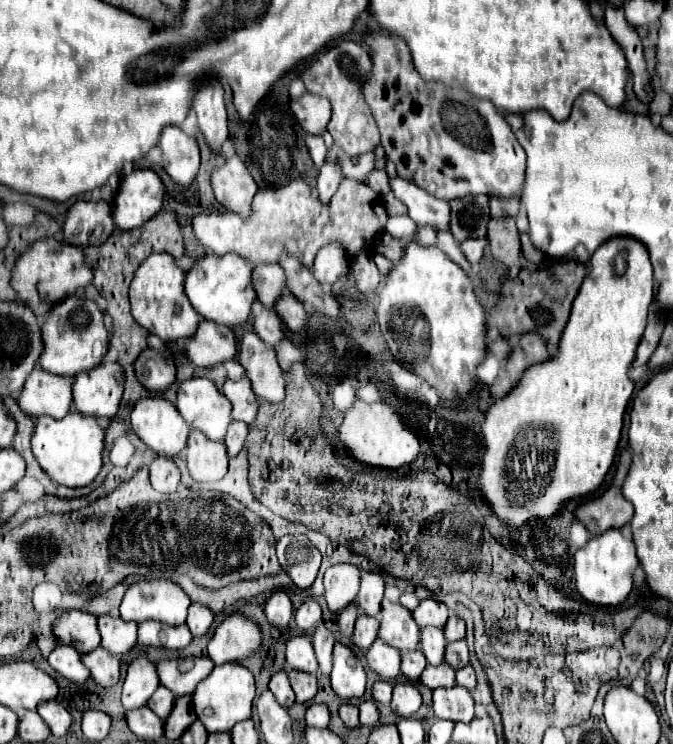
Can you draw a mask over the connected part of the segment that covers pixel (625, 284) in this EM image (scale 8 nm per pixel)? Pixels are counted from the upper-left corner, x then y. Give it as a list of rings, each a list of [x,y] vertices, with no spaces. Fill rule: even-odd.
[[[619,237],[603,243],[591,257],[591,273],[587,273],[587,277],[583,279],[583,285],[573,301],[573,309],[563,329],[557,353],[547,361],[529,367],[523,373],[523,379],[519,379],[519,385],[515,385],[503,399],[497,399],[487,409],[481,423],[485,457],[481,461],[481,475],[475,483],[475,489],[509,531],[519,531],[531,521],[549,521],[561,515],[565,503],[593,495],[605,483],[605,477],[615,461],[623,427],[623,413],[635,389],[635,383],[627,373],[631,363],[635,361],[635,351],[647,325],[647,309],[651,301],[653,267],[647,249],[639,241],[629,237]],[[619,253],[623,253],[627,261],[627,269],[621,277],[613,273],[613,261]],[[529,427],[545,429],[547,433],[551,433],[551,445],[555,445],[553,463],[509,463],[509,451],[515,437]]]

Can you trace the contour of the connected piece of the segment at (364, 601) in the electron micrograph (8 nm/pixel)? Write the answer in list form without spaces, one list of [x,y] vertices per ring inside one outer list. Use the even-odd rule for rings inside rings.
[[[363,573],[361,575],[361,589],[357,593],[355,605],[369,617],[379,615],[381,599],[383,599],[383,589],[385,589],[385,579],[379,573]]]

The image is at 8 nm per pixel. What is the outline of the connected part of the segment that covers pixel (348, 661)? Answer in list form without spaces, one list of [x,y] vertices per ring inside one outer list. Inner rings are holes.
[[[335,643],[333,649],[333,669],[331,669],[331,689],[343,701],[363,697],[367,673],[355,653],[343,643]]]

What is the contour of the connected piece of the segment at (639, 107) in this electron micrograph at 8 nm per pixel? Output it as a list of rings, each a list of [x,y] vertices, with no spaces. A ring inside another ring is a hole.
[[[628,69],[628,78],[627,83],[625,87],[625,91],[627,93],[627,99],[625,101],[625,105],[623,108],[626,111],[632,112],[632,113],[638,113],[642,115],[649,115],[649,107],[648,105],[645,105],[642,101],[639,101],[637,99],[637,96],[635,95],[633,91],[633,75],[631,71]]]

